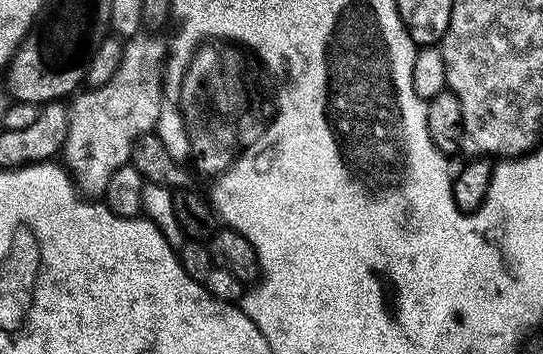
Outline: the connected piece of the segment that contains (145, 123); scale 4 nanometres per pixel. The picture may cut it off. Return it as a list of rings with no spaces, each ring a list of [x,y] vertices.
[[[143,30],[138,35],[129,37],[122,49],[122,61],[120,70],[116,70],[116,78],[112,78],[112,82],[99,88],[79,91],[69,101],[70,125],[64,149],[64,157],[66,156],[64,164],[77,184],[78,191],[87,197],[101,197],[106,191],[108,182],[112,182],[112,174],[116,174],[120,166],[131,163],[130,151],[133,150],[134,143],[145,132],[153,133],[158,127],[164,99],[164,61],[168,56],[167,41],[165,39],[162,41],[160,36]]]

